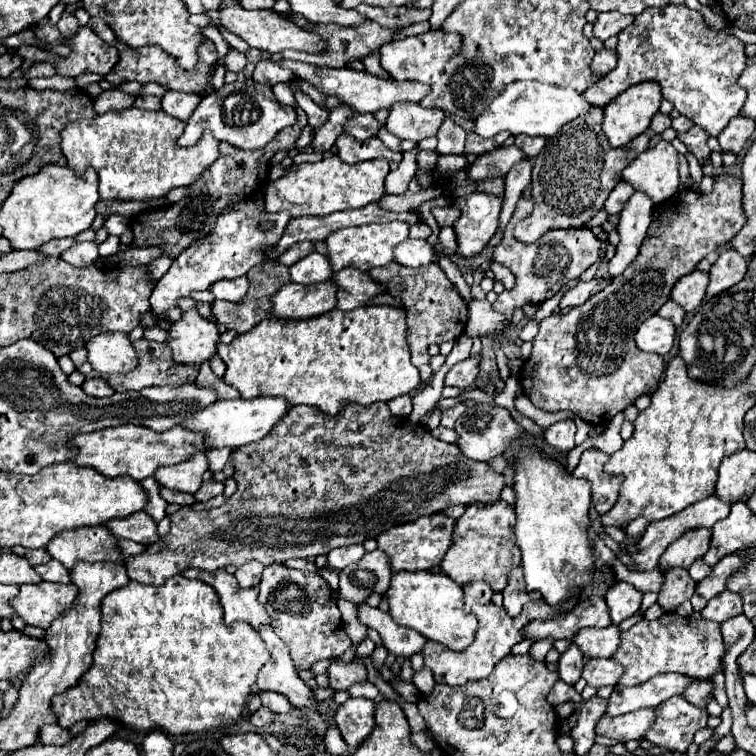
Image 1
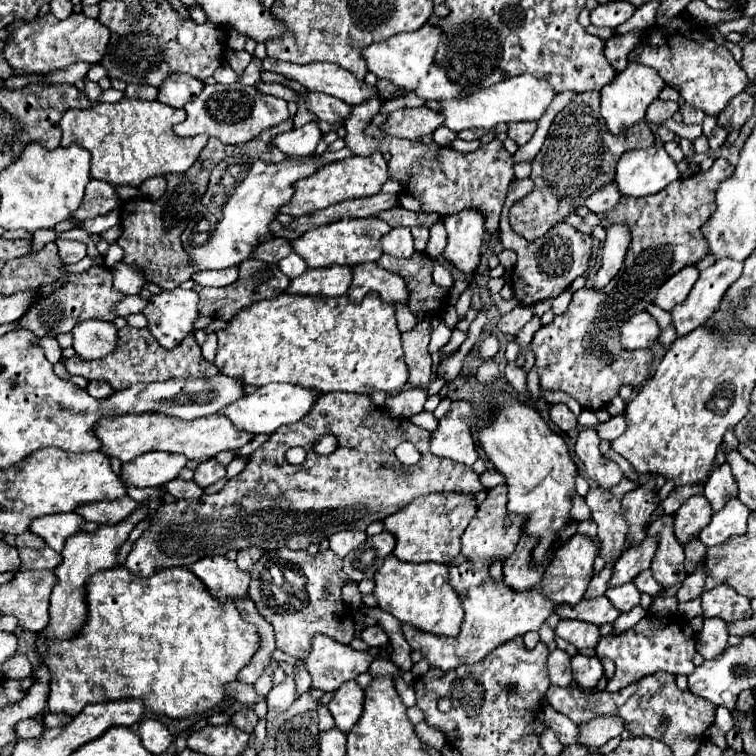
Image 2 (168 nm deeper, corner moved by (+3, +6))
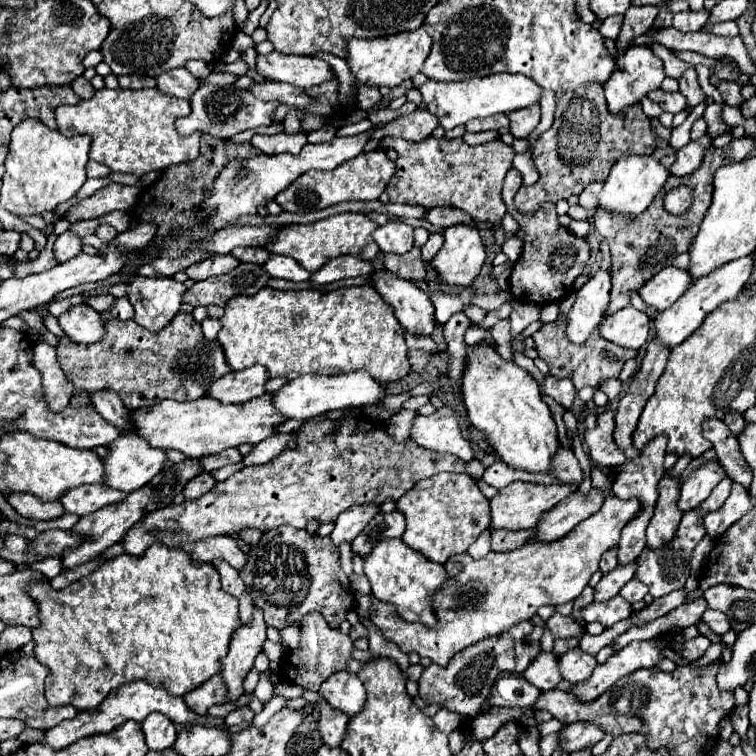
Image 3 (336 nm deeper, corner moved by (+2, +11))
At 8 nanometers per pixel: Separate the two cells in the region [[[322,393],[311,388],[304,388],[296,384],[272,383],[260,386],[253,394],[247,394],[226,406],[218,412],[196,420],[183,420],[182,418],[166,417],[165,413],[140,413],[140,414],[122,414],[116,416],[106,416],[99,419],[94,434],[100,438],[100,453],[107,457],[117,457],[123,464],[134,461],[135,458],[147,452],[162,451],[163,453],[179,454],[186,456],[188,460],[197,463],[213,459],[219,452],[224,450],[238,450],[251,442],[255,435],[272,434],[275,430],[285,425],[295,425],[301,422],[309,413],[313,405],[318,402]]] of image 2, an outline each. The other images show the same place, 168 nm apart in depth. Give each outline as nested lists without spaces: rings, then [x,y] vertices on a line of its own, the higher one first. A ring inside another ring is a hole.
[[[272,383],[260,386],[253,394],[247,394],[226,406],[218,412],[229,418],[236,429],[248,434],[272,434],[275,430],[285,425],[295,425],[301,422],[309,413],[313,405],[318,402],[322,393],[311,388],[304,388],[296,384]]]
[[[140,413],[106,416],[99,419],[94,434],[100,438],[100,453],[117,457],[123,464],[147,452],[179,454],[197,463],[213,459],[224,450],[238,450],[255,438],[254,434],[236,429],[222,414],[212,414],[196,420],[166,417],[165,413]]]

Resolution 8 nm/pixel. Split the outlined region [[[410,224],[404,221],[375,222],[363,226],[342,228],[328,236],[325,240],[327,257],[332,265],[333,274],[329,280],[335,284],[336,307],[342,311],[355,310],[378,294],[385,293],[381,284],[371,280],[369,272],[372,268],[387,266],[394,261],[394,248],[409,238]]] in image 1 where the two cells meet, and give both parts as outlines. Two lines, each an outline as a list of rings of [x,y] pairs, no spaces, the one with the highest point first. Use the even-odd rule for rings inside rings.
[[[404,221],[375,222],[363,226],[342,228],[328,236],[325,240],[327,257],[333,272],[352,267],[362,272],[369,272],[372,268],[387,266],[394,261],[394,248],[403,240],[409,238],[410,224]]]
[[[352,267],[333,272],[330,277],[336,289],[336,307],[342,311],[355,310],[378,294],[385,293],[381,284],[374,283],[370,275]]]

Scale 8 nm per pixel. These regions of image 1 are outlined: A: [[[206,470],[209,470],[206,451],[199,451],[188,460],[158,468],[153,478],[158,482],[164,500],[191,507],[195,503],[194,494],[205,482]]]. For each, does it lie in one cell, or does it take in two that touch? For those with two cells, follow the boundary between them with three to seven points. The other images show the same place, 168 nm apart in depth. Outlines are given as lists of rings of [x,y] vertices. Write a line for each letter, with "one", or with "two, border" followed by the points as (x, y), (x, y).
A: two, border (160, 487), (165, 486), (173, 490), (186, 491), (193, 495)

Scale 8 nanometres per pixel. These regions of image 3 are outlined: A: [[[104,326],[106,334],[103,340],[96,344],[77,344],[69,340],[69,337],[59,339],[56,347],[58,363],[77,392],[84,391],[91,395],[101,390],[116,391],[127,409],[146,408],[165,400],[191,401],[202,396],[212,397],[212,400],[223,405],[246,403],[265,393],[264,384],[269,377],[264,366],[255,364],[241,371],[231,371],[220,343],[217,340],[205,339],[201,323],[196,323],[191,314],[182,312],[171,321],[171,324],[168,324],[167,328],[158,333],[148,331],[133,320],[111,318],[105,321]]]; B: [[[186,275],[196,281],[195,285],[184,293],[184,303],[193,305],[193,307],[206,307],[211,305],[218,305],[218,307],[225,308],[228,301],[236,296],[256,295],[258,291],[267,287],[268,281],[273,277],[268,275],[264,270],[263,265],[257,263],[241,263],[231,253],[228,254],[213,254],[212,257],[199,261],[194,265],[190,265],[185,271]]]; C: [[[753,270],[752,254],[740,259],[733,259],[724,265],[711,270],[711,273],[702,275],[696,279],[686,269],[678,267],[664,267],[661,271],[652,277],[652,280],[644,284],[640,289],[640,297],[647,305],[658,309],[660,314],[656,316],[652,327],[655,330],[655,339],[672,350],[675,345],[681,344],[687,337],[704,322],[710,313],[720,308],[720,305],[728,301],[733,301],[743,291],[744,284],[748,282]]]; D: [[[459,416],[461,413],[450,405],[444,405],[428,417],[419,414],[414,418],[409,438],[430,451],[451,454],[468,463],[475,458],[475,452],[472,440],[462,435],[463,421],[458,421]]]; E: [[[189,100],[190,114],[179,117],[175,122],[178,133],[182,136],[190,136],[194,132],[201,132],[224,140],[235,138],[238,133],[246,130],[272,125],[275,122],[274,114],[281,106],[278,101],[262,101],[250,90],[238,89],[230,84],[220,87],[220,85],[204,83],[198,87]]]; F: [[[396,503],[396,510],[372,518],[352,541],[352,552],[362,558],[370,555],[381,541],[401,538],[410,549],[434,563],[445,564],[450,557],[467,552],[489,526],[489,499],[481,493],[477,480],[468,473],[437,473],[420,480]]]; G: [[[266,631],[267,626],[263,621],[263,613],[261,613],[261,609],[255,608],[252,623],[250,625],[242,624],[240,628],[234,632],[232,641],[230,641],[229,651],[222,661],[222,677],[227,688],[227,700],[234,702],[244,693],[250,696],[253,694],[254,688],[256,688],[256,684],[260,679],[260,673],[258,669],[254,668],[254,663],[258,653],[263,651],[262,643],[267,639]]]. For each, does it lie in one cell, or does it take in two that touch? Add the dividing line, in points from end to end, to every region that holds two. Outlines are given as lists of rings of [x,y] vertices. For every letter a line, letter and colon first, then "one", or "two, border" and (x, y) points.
A: two, border (231, 372), (214, 378), (204, 388), (205, 395)
B: two, border (240, 261), (230, 272), (210, 276), (196, 282)
C: two, border (693, 279), (680, 296), (660, 312)
D: one
E: one
F: two, border (396, 510), (404, 517), (404, 529), (401, 538)
G: two, border (253, 666), (243, 678), (242, 687), (245, 692)

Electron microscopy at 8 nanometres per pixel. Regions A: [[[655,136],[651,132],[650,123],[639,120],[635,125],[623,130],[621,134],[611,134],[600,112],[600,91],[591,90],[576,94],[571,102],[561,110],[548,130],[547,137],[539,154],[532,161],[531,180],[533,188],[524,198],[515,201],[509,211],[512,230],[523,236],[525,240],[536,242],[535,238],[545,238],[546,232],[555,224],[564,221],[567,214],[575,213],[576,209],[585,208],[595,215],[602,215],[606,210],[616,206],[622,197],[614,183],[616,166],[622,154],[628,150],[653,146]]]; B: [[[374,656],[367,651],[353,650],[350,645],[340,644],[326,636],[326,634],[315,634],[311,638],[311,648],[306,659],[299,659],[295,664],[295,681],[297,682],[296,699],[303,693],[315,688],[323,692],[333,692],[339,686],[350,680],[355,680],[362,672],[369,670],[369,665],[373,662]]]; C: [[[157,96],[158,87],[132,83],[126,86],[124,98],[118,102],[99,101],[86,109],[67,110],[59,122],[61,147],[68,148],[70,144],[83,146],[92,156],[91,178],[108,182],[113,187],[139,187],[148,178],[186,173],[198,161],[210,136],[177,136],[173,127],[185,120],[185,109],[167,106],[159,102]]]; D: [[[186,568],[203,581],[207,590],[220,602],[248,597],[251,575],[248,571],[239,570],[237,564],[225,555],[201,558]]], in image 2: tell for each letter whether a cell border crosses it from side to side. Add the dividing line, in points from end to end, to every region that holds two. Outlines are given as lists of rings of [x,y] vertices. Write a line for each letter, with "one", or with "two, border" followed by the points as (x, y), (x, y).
A: two, border (613, 182), (610, 181), (601, 185), (584, 204)
B: two, border (304, 659), (304, 666), (310, 676), (311, 688)
C: two, border (124, 97), (140, 99), (155, 99)
D: one

